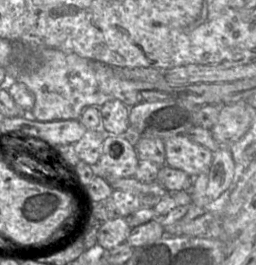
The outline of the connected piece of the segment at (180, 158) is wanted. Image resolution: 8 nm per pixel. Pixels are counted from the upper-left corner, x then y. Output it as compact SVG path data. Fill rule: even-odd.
M175 135L163 140L165 165L182 170L192 178L206 172L212 163L213 152L185 135Z

